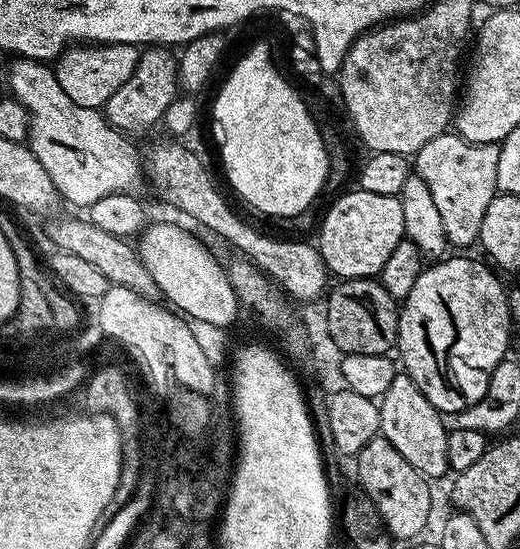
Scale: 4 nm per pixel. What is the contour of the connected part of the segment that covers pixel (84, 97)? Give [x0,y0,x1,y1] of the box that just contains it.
[53,43,140,109]

